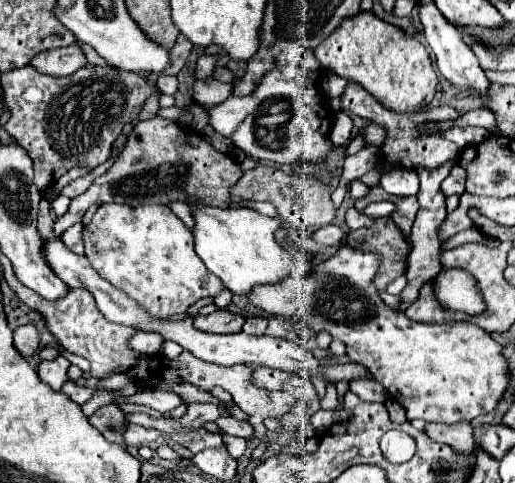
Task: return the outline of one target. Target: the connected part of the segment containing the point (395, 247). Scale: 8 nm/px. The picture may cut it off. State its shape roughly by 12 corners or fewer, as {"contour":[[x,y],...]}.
{"contour":[[391,217],[351,231],[347,247],[377,253],[379,291],[405,275],[409,243]]}

